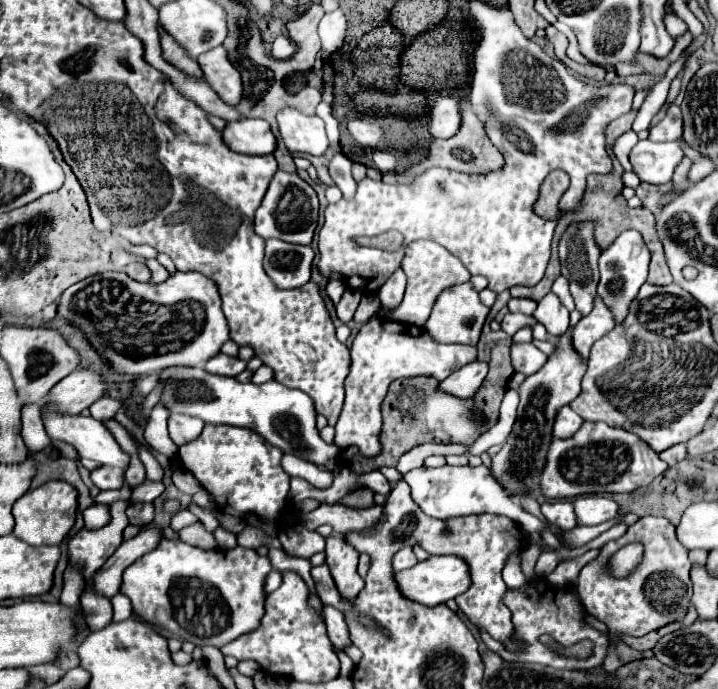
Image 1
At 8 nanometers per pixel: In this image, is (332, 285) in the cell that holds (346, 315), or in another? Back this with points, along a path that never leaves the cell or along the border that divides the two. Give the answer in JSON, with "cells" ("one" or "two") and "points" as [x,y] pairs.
{"cells":"two","points":[[336,307],[337,304],[341,301],[341,298],[345,293],[346,287]]}

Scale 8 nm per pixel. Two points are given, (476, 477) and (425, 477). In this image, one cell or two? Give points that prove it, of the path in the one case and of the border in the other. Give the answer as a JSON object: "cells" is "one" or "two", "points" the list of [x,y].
{"cells":"one","points":[[451,478]]}

